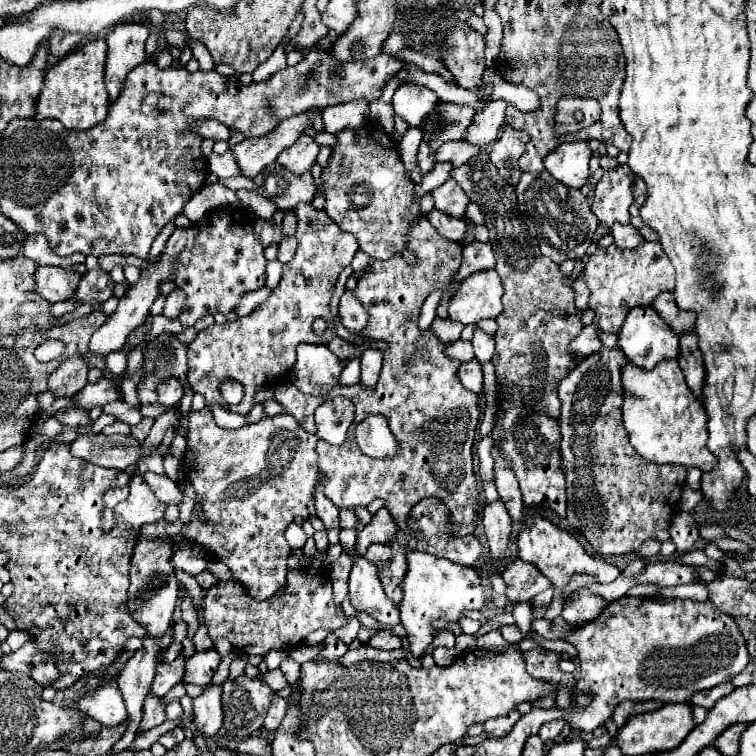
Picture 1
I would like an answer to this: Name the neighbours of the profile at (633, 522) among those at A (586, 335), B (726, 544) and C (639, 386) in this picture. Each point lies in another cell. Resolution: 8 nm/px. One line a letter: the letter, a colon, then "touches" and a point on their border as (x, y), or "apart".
A: touches (591, 354)
B: apart
C: touches (627, 433)

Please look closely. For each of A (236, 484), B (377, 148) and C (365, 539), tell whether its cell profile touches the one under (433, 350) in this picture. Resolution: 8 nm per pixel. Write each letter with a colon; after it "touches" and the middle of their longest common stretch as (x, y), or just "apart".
A: touches (299, 423)
B: touches (410, 230)
C: touches (393, 517)

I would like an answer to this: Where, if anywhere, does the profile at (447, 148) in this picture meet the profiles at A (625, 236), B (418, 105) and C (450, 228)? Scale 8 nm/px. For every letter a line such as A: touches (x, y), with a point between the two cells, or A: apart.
A: apart
B: apart
C: apart

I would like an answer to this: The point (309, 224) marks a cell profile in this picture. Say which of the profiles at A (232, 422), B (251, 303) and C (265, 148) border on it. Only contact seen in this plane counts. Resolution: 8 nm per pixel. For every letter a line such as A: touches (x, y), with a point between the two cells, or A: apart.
A: touches (226, 408)
B: touches (257, 307)
C: apart

